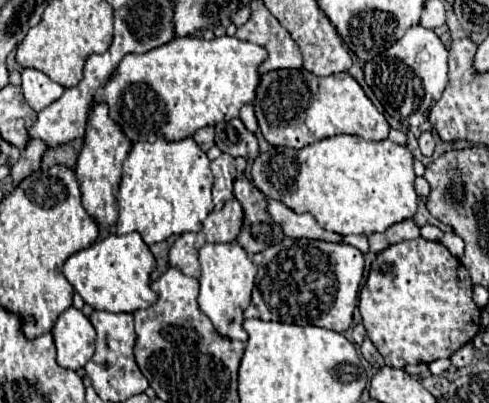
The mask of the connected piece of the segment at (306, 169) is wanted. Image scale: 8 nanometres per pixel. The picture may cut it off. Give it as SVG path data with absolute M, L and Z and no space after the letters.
M331 136L301 150L293 148L271 148L259 154L251 166L253 184L269 198L279 200L293 212L311 214L317 224L337 234L373 234L385 232L389 226L413 218L417 212L417 194L413 188L413 154L391 140L367 142L357 136Z

